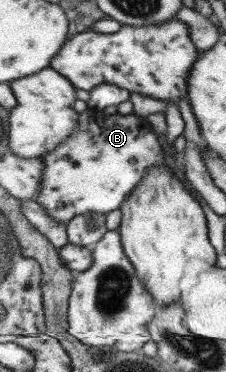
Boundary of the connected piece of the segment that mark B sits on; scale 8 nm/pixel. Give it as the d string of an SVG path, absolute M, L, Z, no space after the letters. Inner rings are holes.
M86 109L78 113L76 131L70 133L70 137L66 137L52 151L44 153L44 157L40 157L40 160L44 164L44 169L42 169L42 179L40 179L36 199L32 199L32 201L40 204L52 220L64 222L64 225L78 214L86 212L106 214L119 209L122 201L140 183L140 179L144 177L144 173L150 167L169 164L162 156L156 133L151 130L146 117L137 116L134 113L122 115L117 112L106 115L95 109Z

